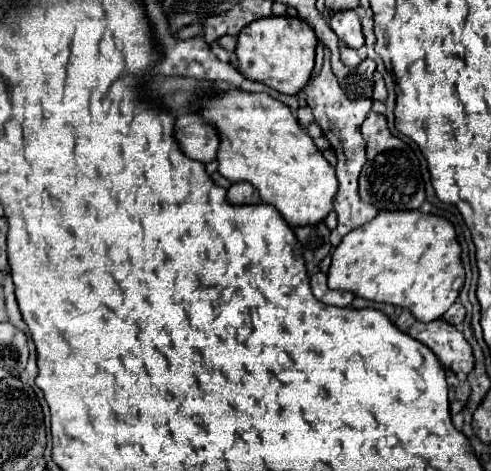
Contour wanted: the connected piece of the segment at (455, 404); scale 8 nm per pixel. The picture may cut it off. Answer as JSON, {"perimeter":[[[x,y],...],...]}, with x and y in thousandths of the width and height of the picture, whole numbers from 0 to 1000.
{"perimeter":[[[908,783],[908,809],[912,809],[912,826],[916,826],[916,873],[933,877],[957,843],[957,817],[953,817],[953,809],[937,809],[929,800],[929,792],[921,792],[912,783]]]}

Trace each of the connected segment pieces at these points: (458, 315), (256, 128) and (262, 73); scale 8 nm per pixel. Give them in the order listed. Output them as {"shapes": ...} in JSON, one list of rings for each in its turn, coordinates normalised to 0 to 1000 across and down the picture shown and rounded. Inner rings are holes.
{"shapes":[[[[929,639],[929,643],[904,665],[904,677],[908,677],[912,686],[921,686],[921,690],[933,694],[933,690],[945,682],[945,665],[949,665],[949,660],[945,660],[945,648],[941,648],[937,639]]],[[[464,189],[403,227],[444,270],[444,363],[473,389],[513,389],[534,427],[558,435],[591,482],[656,473],[680,448],[688,406],[684,359],[644,316],[623,270],[611,270],[595,231],[542,197]]],[[[550,32],[521,40],[485,70],[485,96],[477,108],[485,121],[485,151],[497,163],[530,172],[578,202],[607,202],[635,159],[644,91],[648,83],[640,62],[607,36]]]]}

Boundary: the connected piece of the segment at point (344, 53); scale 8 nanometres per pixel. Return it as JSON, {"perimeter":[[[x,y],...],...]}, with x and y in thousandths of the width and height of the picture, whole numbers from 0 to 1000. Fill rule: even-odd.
{"perimeter":[[[701,91],[692,96],[692,130],[701,134],[701,138],[709,138],[709,142],[725,142],[729,134],[733,134],[733,121],[729,121],[729,113],[721,108],[721,104],[713,104],[713,100],[705,100]]]}

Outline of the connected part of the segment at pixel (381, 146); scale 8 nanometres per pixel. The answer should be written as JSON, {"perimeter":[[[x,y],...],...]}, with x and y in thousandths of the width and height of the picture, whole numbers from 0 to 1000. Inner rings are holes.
{"perimeter":[[[754,236],[737,261],[737,287],[745,295],[745,350],[733,367],[733,418],[745,431],[766,435],[786,448],[827,448],[851,444],[864,427],[864,389],[855,372],[855,346],[835,308],[802,291],[790,274],[786,248]]]}

